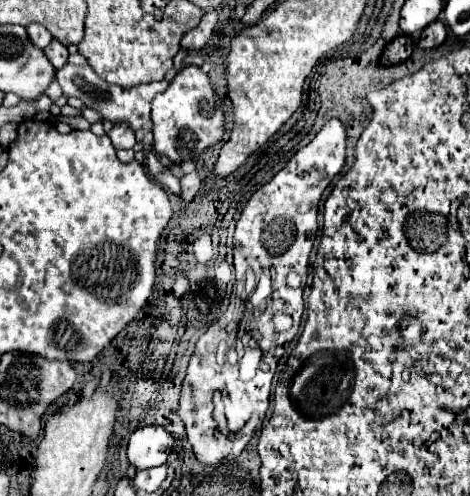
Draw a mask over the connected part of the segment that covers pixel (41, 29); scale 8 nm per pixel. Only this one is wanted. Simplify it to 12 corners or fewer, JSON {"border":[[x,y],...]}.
{"border":[[40,23],[28,25],[28,35],[36,47],[52,41],[48,29]]}

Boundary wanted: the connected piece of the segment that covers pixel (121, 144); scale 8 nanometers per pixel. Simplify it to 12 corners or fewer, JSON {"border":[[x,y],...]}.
{"border":[[114,123],[108,136],[116,150],[136,143],[128,123]]}

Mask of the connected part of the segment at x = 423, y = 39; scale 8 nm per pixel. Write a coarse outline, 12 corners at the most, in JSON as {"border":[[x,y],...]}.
{"border":[[440,19],[422,31],[418,47],[434,49],[448,37]]}

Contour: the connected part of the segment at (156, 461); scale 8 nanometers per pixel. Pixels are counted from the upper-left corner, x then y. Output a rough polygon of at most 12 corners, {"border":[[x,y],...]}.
{"border":[[162,427],[132,433],[136,471],[164,465],[174,437]]}

